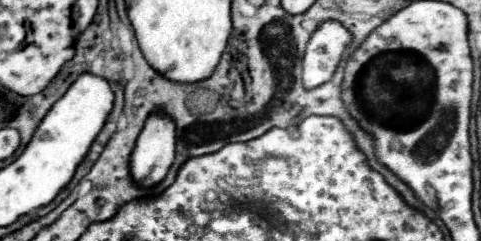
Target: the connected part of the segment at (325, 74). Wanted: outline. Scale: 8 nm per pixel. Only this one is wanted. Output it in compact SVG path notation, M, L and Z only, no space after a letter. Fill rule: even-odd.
M325 21L313 33L303 57L305 89L315 89L333 77L351 37L353 35L337 21Z

